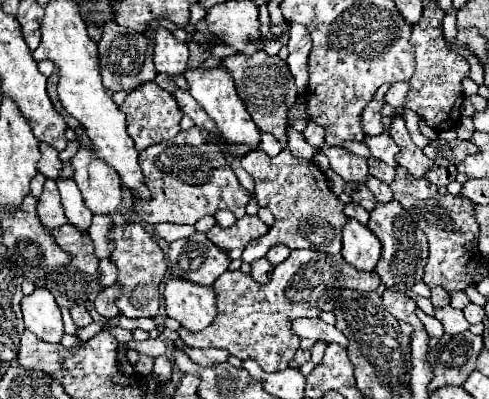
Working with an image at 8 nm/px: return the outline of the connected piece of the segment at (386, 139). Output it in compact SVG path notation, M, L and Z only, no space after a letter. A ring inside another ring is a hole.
M383 132L375 137L366 137L366 145L370 147L372 157L388 163L390 167L396 167L394 157L400 149L389 134Z

